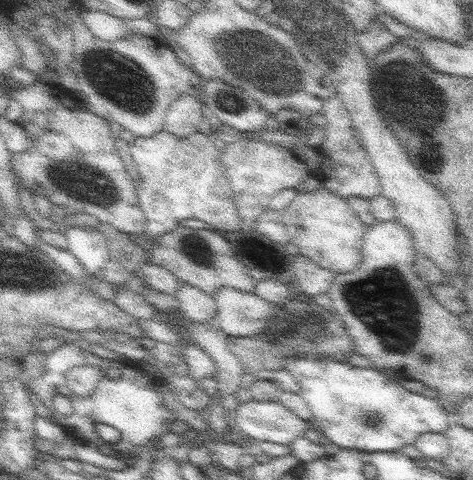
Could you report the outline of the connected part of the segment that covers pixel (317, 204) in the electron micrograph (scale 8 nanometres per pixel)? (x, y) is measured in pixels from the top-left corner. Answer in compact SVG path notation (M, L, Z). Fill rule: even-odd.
M324 187L310 193L302 191L282 211L282 221L286 233L290 235L290 243L300 249L300 255L308 257L320 267L330 269L336 275L344 275L362 261L362 243L368 227L360 221L358 213L352 211L348 199Z

